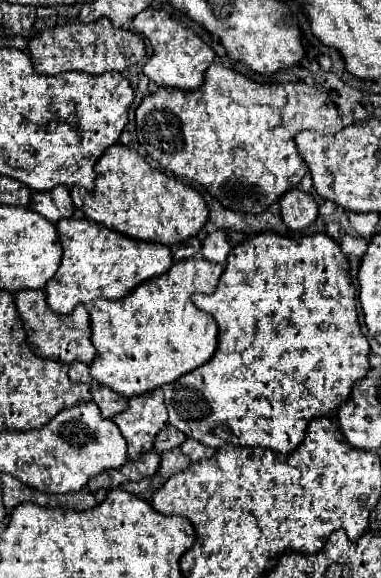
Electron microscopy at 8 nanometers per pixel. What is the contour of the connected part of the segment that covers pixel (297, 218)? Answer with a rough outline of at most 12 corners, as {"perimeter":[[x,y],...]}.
{"perimeter":[[297,187],[279,199],[283,223],[293,231],[313,225],[315,199]]}

